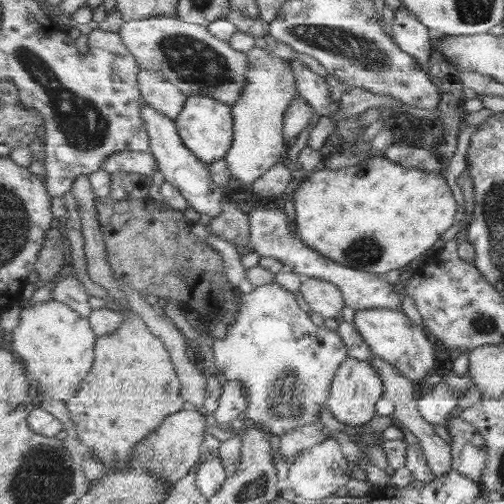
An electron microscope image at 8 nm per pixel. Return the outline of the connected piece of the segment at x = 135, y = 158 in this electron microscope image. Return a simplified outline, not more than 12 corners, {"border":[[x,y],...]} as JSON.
{"border":[[149,151],[115,152],[102,165],[109,174],[130,172],[154,176]]}

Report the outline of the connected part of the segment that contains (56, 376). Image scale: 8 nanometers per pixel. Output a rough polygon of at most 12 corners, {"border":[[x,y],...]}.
{"border":[[51,299],[23,308],[13,352],[39,392],[75,396],[94,367],[88,317]]}

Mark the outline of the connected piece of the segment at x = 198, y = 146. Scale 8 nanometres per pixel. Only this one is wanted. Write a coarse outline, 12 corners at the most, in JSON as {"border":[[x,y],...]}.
{"border":[[189,97],[176,119],[185,146],[208,166],[234,140],[232,108]]}

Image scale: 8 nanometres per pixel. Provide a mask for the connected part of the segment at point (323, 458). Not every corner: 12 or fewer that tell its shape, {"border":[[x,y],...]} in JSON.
{"border":[[328,438],[289,462],[287,486],[307,500],[350,482],[352,463]]}

